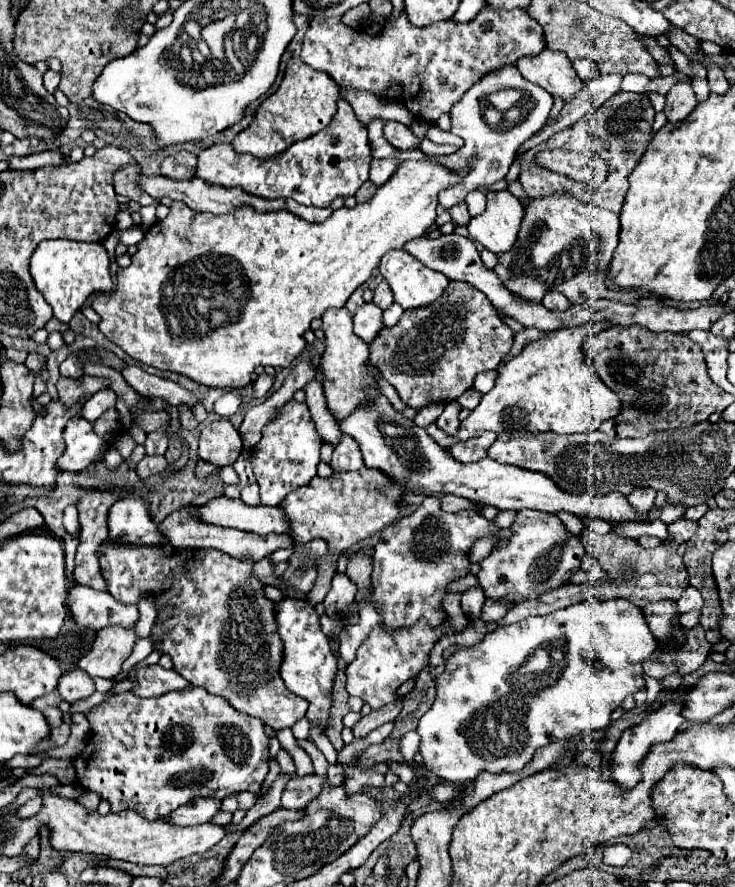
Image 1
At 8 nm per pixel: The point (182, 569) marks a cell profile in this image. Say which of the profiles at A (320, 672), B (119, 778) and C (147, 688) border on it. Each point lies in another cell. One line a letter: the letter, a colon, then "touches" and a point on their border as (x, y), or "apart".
A: touches (295, 694)
B: touches (229, 703)
C: touches (180, 674)

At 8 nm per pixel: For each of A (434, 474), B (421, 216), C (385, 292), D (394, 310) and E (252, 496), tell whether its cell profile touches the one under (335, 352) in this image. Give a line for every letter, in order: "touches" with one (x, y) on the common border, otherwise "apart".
A: touches (359, 403)
B: touches (332, 308)
C: apart
D: apart
E: apart

